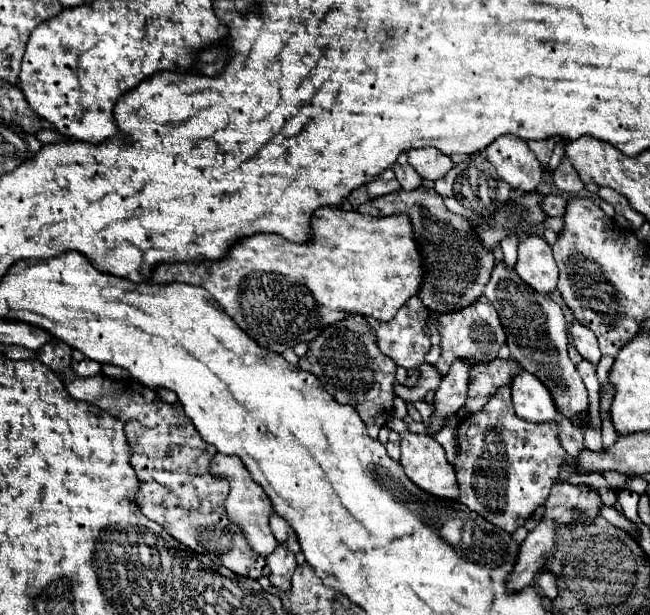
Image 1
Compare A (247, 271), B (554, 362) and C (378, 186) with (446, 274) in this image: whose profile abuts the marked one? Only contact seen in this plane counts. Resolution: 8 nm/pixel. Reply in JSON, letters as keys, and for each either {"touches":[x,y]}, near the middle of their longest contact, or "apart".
{"A":{"touches":[413,237]},"B":{"touches":[488,280]},"C":{"touches":[386,194]}}

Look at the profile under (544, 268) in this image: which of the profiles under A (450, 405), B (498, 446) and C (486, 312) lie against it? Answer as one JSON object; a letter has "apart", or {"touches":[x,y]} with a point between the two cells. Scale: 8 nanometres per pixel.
{"A":"apart","B":"apart","C":"apart"}

